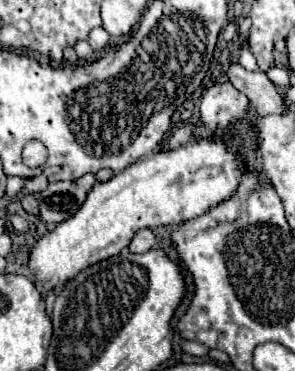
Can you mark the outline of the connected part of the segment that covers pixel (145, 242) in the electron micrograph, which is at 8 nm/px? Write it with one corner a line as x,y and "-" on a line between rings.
139,230
139,232
133,236
131,244
129,244
129,252
133,252
133,254
145,254
145,252
149,252
155,244
157,244
157,238
155,238
155,234
153,234
151,230

